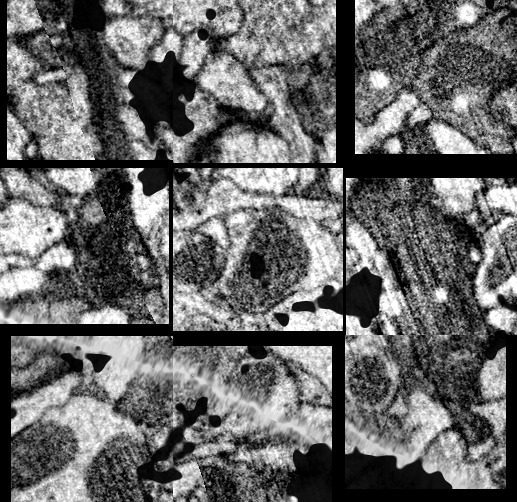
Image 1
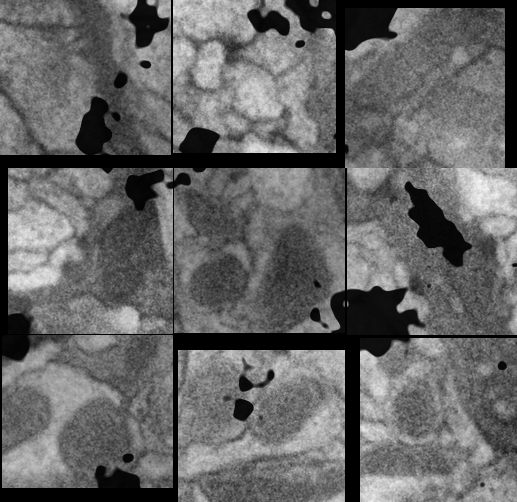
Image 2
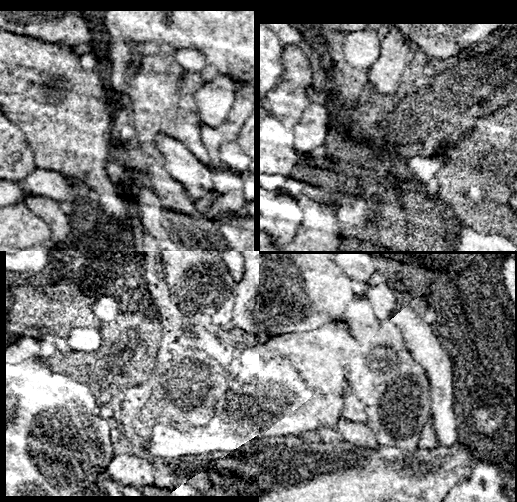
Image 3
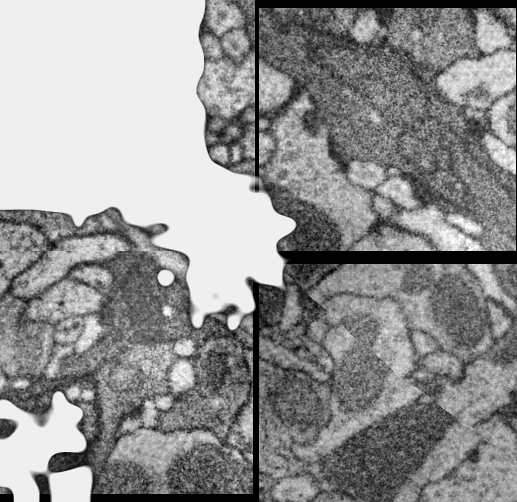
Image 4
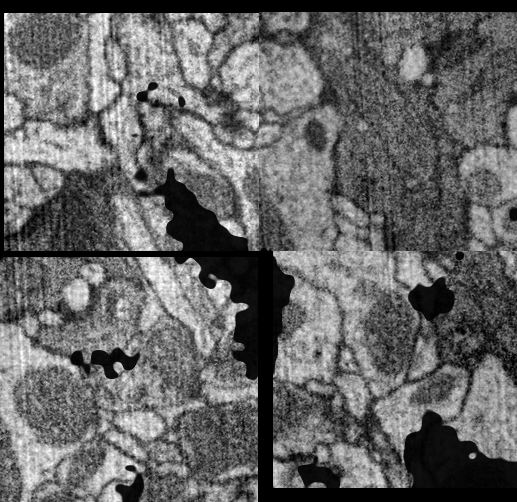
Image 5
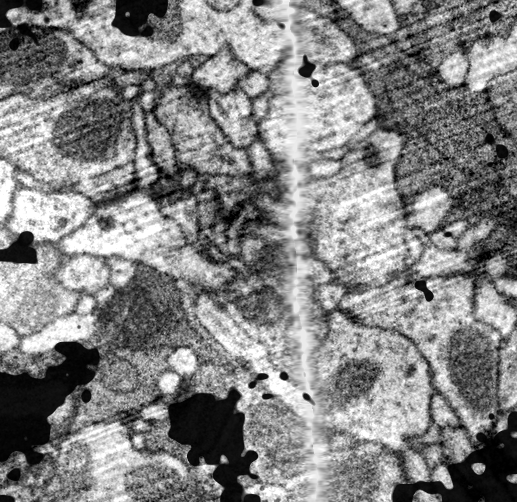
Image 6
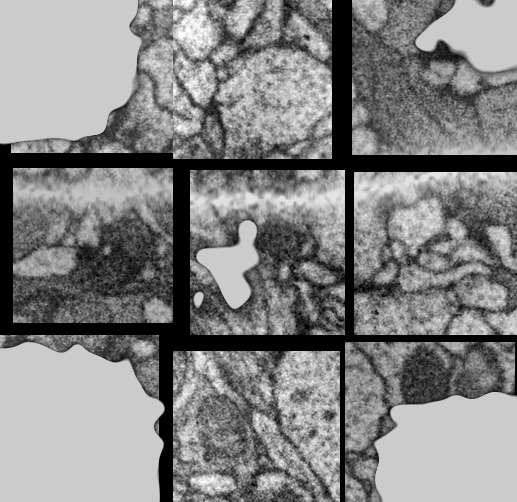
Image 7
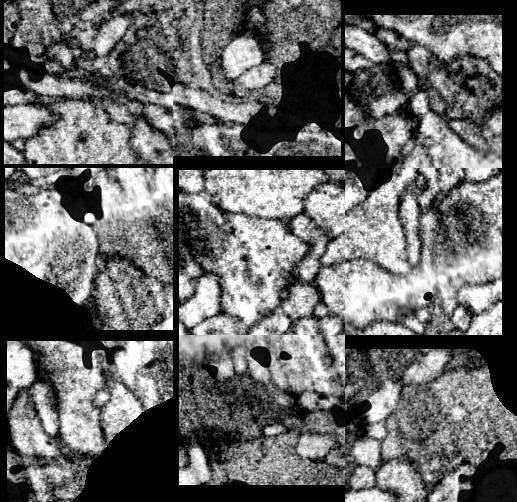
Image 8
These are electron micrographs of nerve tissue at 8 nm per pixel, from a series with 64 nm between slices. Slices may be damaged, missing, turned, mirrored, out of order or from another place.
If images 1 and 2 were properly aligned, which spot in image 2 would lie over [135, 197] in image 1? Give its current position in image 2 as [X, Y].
[161, 226]

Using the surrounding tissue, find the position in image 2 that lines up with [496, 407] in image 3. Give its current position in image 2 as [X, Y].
[515, 395]

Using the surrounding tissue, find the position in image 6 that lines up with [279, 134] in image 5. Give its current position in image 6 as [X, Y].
[337, 167]

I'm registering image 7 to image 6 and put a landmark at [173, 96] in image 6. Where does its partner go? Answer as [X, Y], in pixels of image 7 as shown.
[161, 44]

